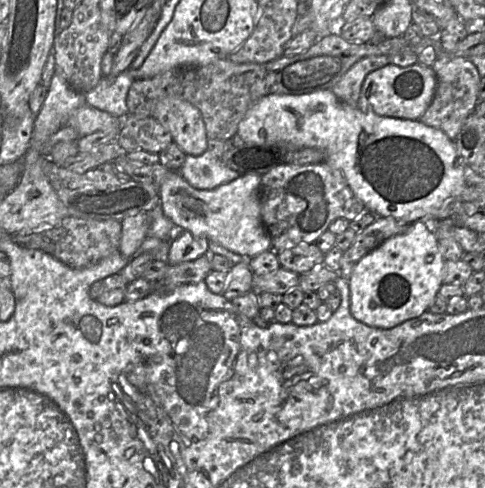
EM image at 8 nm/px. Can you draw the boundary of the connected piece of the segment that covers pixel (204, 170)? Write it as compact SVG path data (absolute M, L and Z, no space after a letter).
M209 150L198 156L186 155L178 172L192 187L200 190L215 189L242 176L225 166Z

